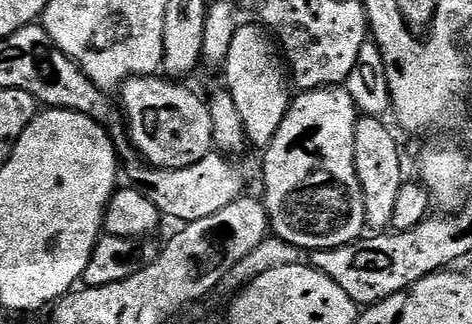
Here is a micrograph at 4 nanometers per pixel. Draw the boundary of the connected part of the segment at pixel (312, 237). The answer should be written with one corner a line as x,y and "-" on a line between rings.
346,87
318,88
312,92
299,92
287,108
285,118
273,138
273,142
262,153
263,156
263,193
261,199
267,211
267,222
270,231
279,236
285,242
304,250
318,250
320,248
336,248
351,244
354,240
360,239
367,228
367,215
365,214
365,198
361,190
361,182
357,178
357,166
355,165
355,122
357,109
353,98
347,93

